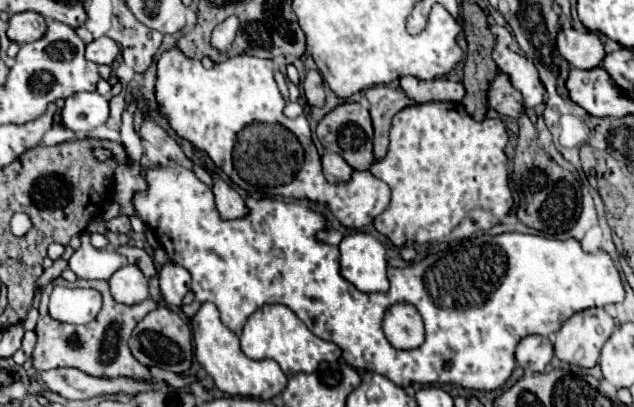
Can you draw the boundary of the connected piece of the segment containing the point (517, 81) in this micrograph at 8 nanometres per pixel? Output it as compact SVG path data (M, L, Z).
M494 24L492 34L496 36L496 46L492 52L494 62L498 64L498 68L502 72L506 72L510 76L510 82L514 84L516 90L522 92L524 96L524 106L526 108L536 108L538 104L544 102L544 84L538 78L538 70L534 66L534 62L530 62L528 58L512 52L509 48L512 42L512 34L506 28Z

